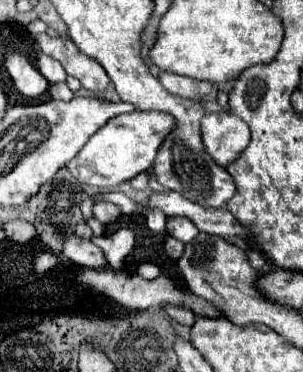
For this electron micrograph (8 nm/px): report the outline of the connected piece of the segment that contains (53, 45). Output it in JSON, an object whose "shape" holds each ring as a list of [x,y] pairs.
{"shape":[[[39,34],[37,42],[39,42],[41,50],[47,56],[59,60],[63,64],[63,70],[69,76],[77,78],[85,90],[99,92],[99,90],[107,88],[109,76],[105,74],[101,64],[97,60],[91,60],[83,52],[79,52],[69,38],[63,40],[63,38],[49,38],[47,34]]]}

